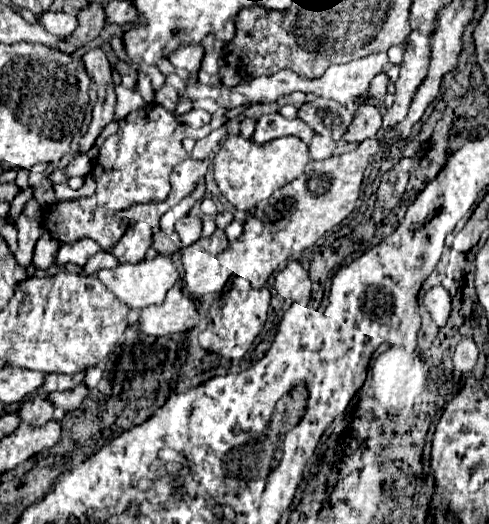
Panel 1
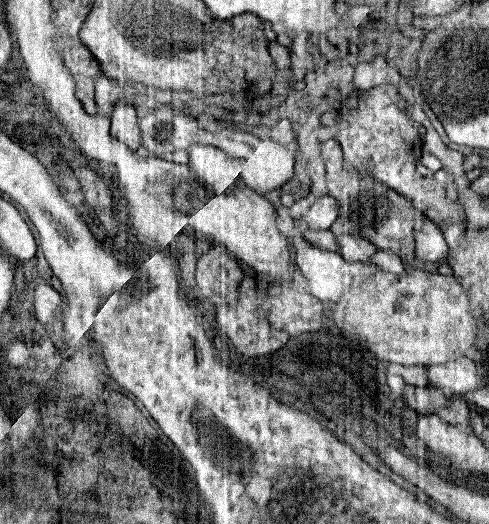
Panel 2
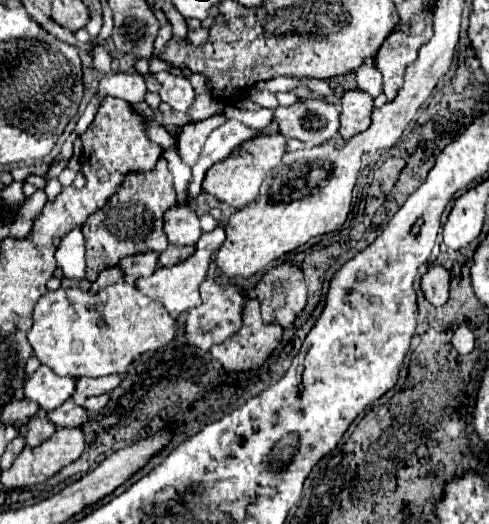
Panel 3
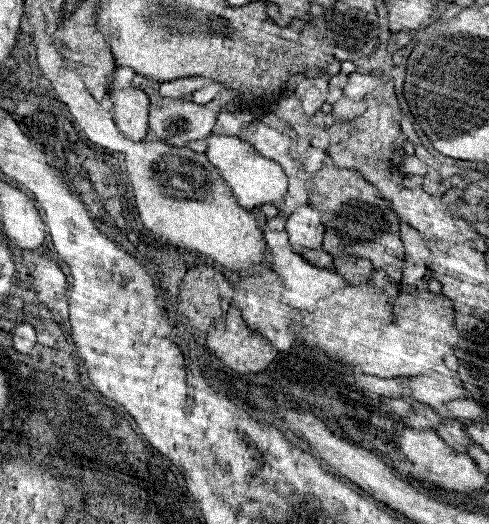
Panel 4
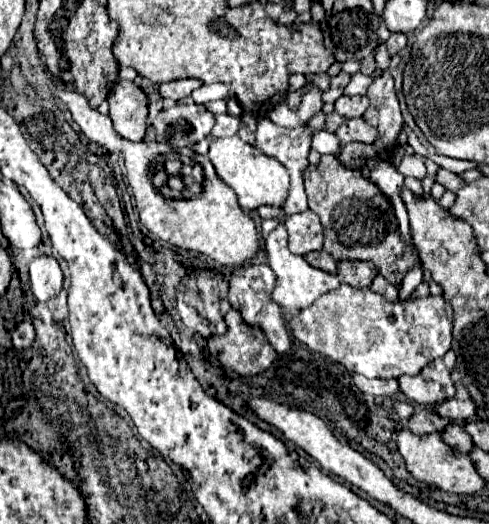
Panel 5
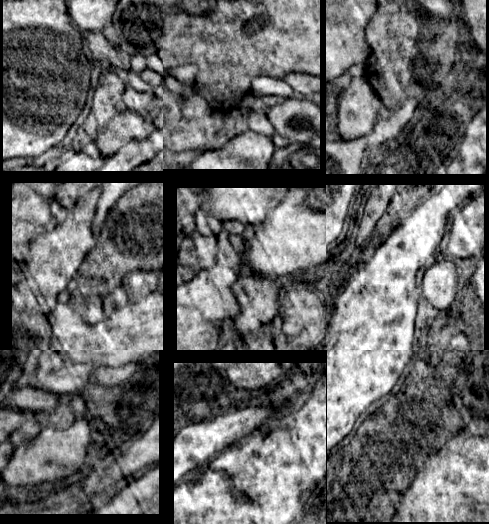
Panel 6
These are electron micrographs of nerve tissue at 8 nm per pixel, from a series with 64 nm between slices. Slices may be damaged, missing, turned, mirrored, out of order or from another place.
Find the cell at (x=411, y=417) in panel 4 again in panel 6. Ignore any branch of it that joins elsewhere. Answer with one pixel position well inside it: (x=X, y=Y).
(x=61, y=419)

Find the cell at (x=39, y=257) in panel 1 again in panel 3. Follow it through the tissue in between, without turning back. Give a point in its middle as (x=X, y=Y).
(x=69, y=254)

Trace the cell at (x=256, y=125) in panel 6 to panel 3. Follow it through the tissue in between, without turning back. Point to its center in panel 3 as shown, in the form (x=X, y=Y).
(x=257, y=121)

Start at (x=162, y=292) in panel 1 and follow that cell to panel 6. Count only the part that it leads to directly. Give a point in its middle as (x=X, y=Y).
(x=211, y=292)

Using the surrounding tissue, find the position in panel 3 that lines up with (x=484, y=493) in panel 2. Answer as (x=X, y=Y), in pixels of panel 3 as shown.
(x=14, y=506)

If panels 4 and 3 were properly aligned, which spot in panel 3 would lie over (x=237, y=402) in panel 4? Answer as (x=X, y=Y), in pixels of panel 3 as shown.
(x=251, y=402)

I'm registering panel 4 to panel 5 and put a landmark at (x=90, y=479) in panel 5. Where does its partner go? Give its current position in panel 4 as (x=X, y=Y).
(x=90, y=479)

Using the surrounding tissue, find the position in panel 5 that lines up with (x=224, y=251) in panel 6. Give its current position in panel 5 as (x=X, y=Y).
(x=277, y=238)

